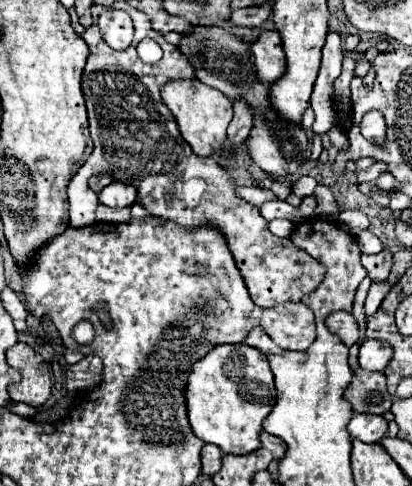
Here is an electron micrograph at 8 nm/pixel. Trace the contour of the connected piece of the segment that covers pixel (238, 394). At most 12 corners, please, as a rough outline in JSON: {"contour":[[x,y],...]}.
{"contour":[[249,345],[211,349],[189,373],[185,405],[201,441],[261,447],[277,395]]}

